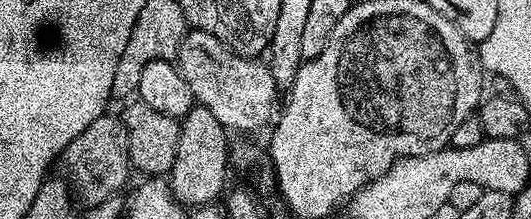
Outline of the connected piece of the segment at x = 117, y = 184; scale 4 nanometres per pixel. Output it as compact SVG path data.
M103 115L88 123L88 127L84 127L84 131L80 131L80 135L76 135L72 143L68 143L61 160L66 161L65 176L73 192L79 198L82 196L86 203L97 203L112 195L121 194L121 189L125 187L130 173L132 174L125 120L121 116Z

